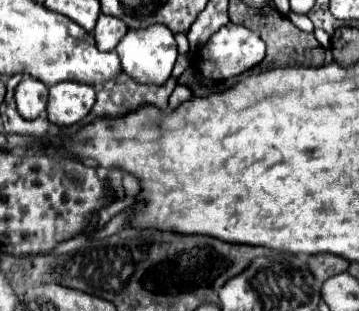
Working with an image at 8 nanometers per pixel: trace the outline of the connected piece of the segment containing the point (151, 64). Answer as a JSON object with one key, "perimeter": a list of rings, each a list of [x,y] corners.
{"perimeter":[[[152,25],[146,29],[130,29],[128,35],[120,41],[120,47],[116,47],[116,53],[120,57],[122,71],[134,79],[136,83],[154,83],[162,85],[172,73],[174,61],[176,61],[176,39],[172,31],[164,25]]]}

